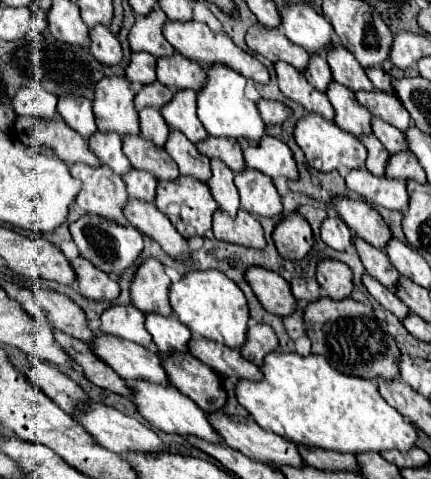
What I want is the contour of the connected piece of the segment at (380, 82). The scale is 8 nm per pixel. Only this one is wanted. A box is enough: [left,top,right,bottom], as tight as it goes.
[367,68,395,94]

